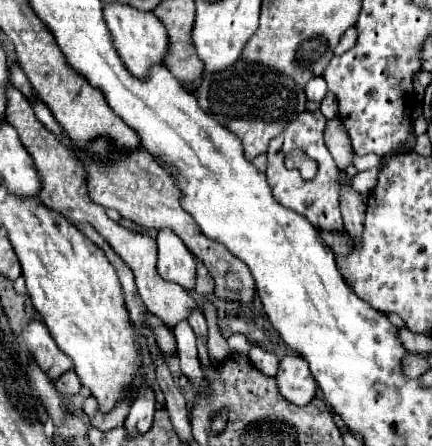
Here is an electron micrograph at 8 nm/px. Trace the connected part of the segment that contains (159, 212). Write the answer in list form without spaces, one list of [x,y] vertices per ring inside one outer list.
[[[98,139],[90,145],[88,151],[78,151],[78,157],[82,159],[82,165],[86,169],[86,181],[88,181],[92,201],[96,201],[102,207],[116,209],[124,219],[130,219],[144,229],[174,231],[184,241],[184,245],[194,253],[194,257],[198,257],[214,277],[216,297],[240,305],[250,305],[254,301],[256,287],[250,269],[238,257],[234,257],[224,245],[200,233],[196,221],[192,221],[192,217],[188,217],[188,211],[182,209],[180,193],[176,193],[176,185],[172,185],[172,177],[164,173],[164,169],[150,157],[150,153],[138,149],[124,155],[112,155],[110,143]]]

